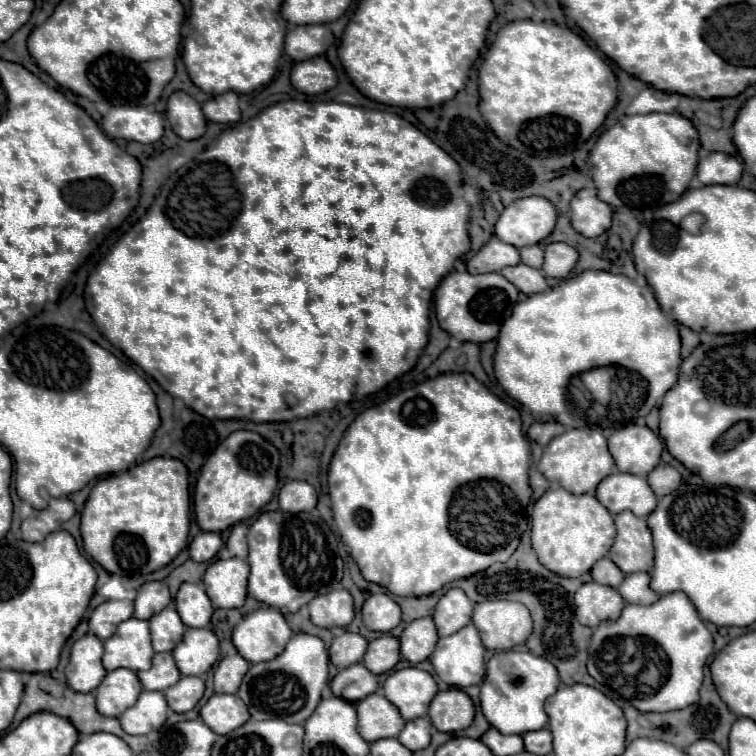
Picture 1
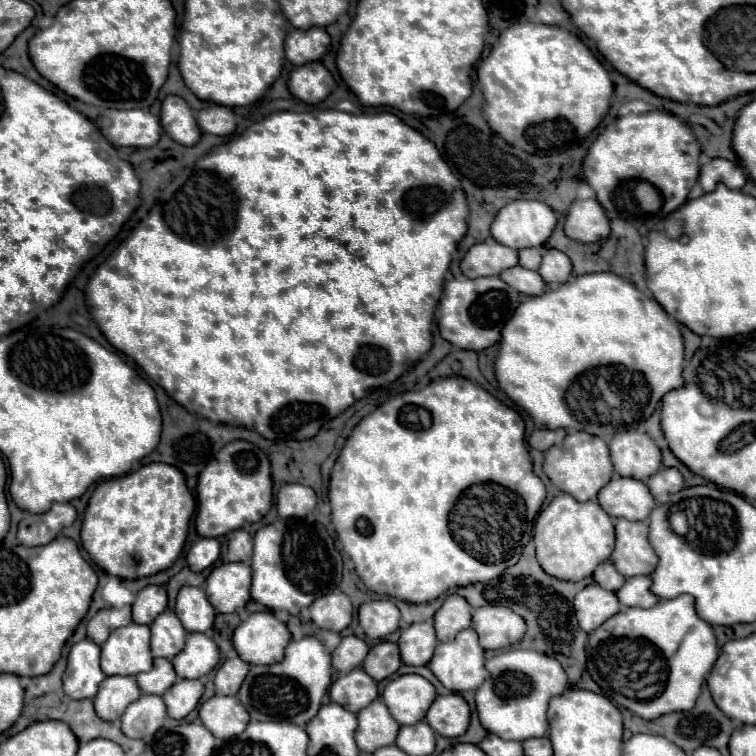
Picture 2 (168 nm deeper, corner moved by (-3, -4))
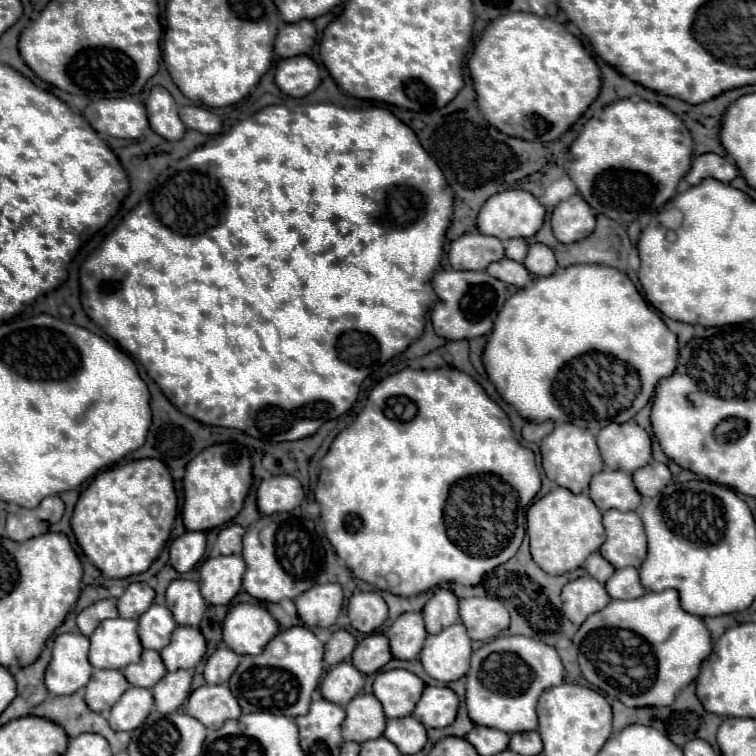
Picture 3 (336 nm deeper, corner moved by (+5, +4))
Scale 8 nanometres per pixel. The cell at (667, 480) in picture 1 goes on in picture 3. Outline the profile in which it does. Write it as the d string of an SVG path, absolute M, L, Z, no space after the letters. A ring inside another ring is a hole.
M652 462L644 468L638 468L634 474L632 474L632 480L634 480L634 486L636 490L640 492L640 496L658 496L664 486L670 482L672 474L668 470L666 464L662 462Z

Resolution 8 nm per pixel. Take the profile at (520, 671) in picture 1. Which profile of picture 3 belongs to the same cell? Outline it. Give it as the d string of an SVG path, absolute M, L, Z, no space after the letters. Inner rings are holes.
M500 636L472 654L466 674L466 708L474 724L490 726L506 734L536 730L536 702L546 688L564 682L564 666L558 652L528 636Z

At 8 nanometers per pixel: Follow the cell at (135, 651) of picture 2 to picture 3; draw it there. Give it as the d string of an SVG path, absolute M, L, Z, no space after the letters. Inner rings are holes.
M112 618L102 620L90 636L88 660L94 668L124 668L132 660L140 660L140 638L136 636L136 620Z

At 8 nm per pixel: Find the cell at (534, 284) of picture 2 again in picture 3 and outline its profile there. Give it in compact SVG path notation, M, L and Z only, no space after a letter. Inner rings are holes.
M508 258L492 262L488 266L488 274L496 276L504 284L514 284L514 286L520 286L520 288L526 286L532 280L530 272L520 262L514 262L514 260L508 260Z

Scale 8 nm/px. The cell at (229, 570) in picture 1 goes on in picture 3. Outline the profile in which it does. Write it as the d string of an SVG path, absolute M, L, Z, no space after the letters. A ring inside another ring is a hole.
M216 556L200 566L200 592L208 605L228 605L240 590L242 556Z

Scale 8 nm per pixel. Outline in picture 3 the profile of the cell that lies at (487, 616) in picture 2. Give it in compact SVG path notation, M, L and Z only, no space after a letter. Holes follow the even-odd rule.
M498 598L460 600L460 618L472 640L490 640L510 624L508 610Z

